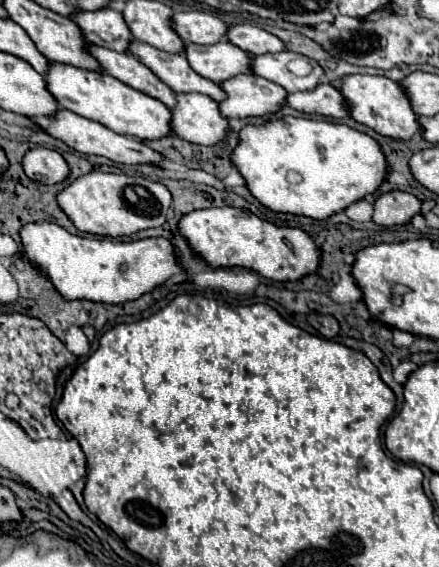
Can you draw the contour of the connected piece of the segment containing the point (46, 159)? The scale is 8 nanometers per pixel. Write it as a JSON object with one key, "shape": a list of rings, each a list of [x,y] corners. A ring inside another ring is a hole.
{"shape":[[[33,147],[23,155],[23,169],[29,179],[45,185],[55,185],[69,177],[67,161],[55,149],[45,147]]]}

